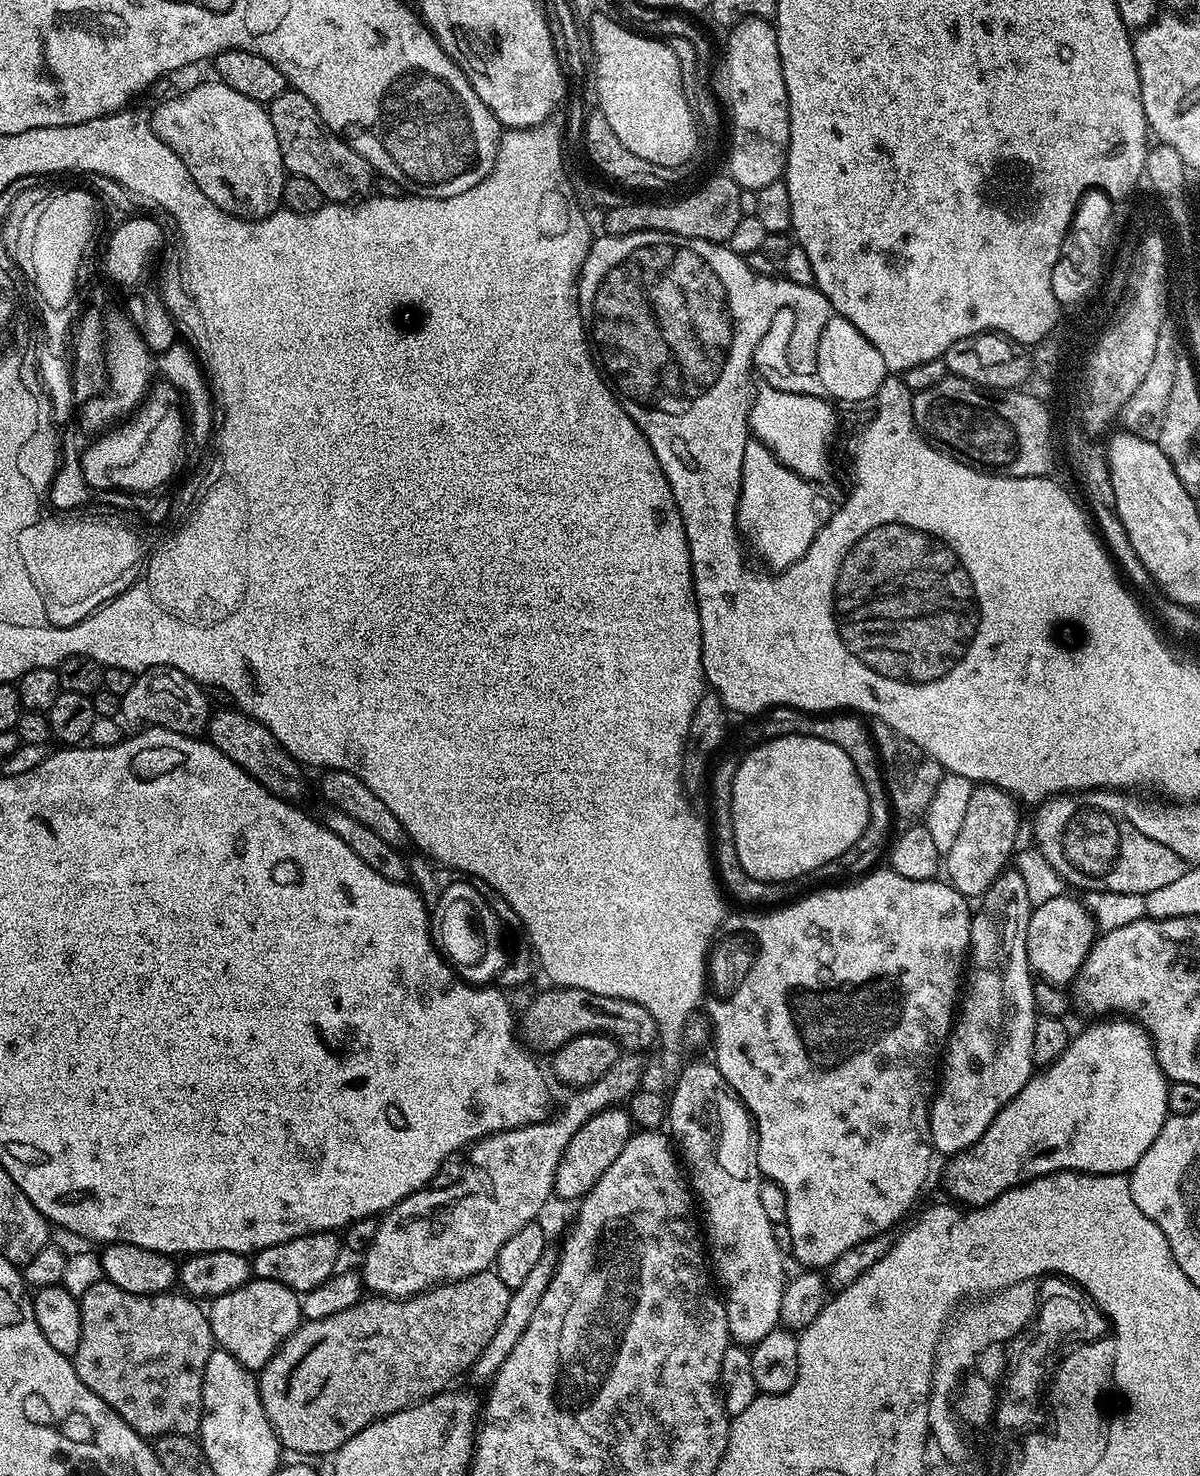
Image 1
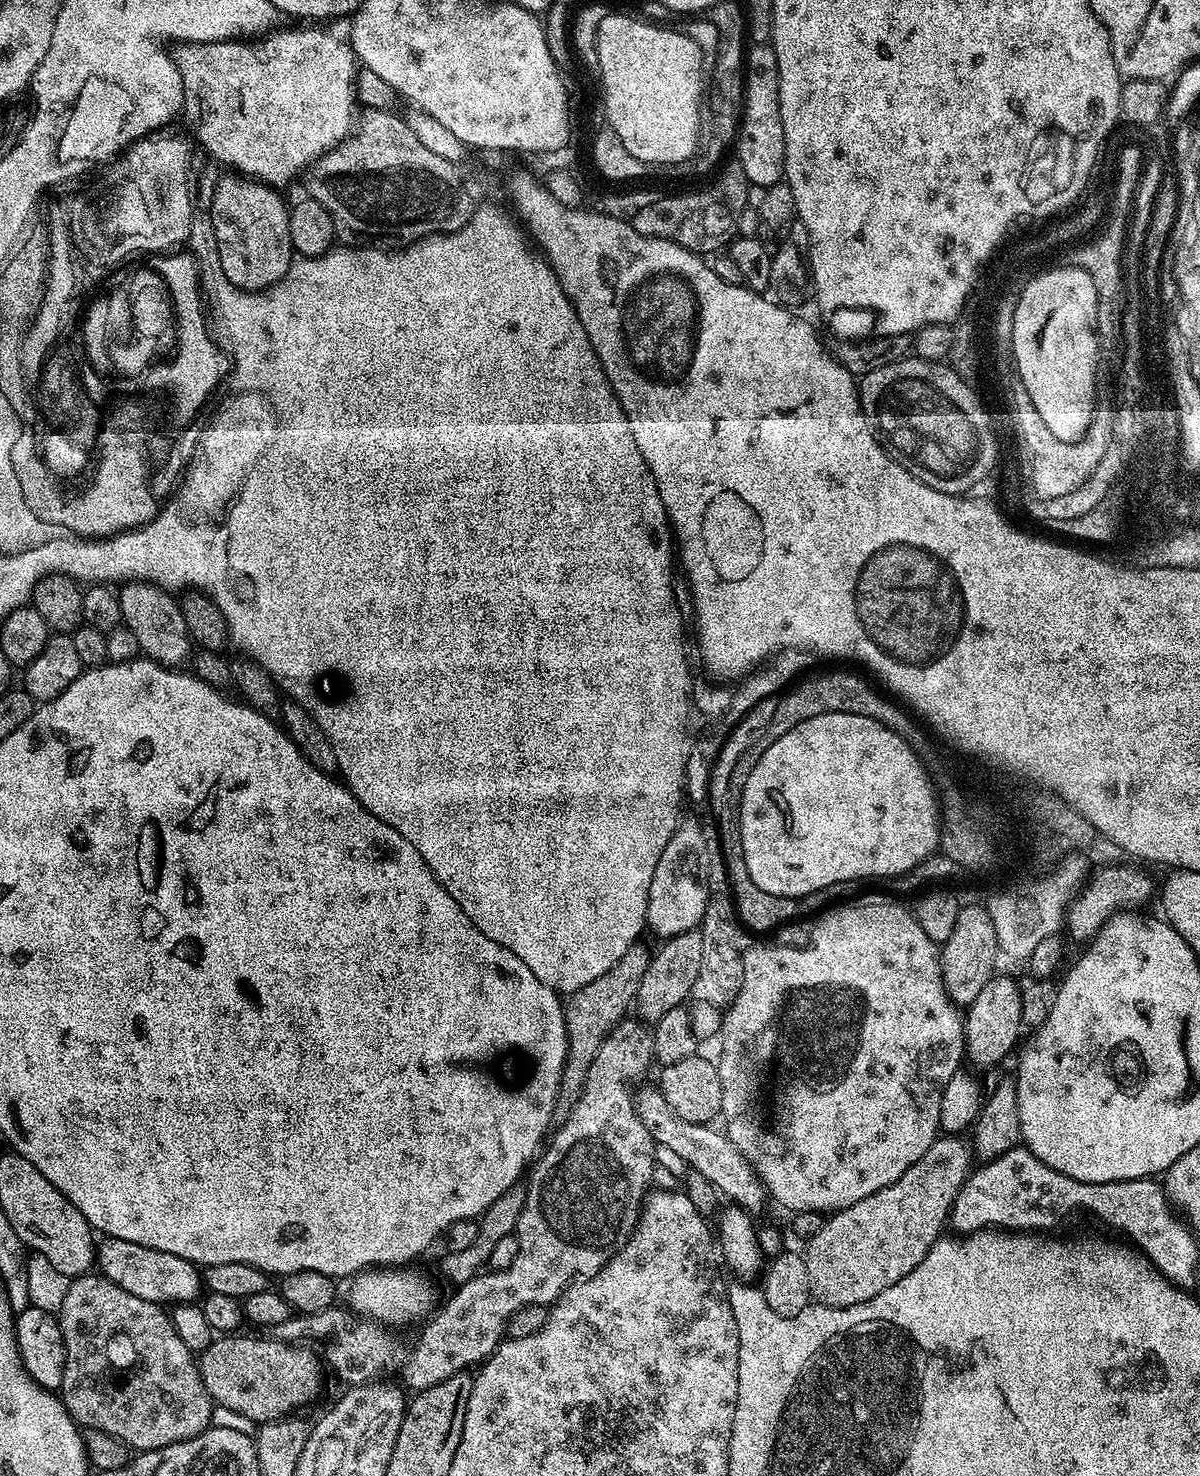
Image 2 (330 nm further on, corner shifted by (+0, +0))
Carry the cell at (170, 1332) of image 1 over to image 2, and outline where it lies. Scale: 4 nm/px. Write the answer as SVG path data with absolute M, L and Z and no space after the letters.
M85 1274L75 1277L69 1283L66 1290L66 1299L63 1300L58 1313L62 1338L66 1346L66 1366L62 1374L58 1395L64 1401L66 1410L71 1414L73 1420L76 1421L81 1429L93 1428L94 1430L102 1430L106 1434L123 1441L124 1444L128 1445L129 1449L139 1450L140 1452L149 1452L155 1448L170 1446L174 1442L189 1440L205 1432L212 1422L214 1401L208 1395L206 1386L202 1382L202 1374L200 1373L197 1357L186 1346L186 1342L182 1342L182 1338L178 1338L178 1330L174 1326L171 1315L161 1305L154 1302L146 1302L146 1298L137 1298L135 1294L122 1290L122 1286L110 1282L103 1274L92 1275Z

